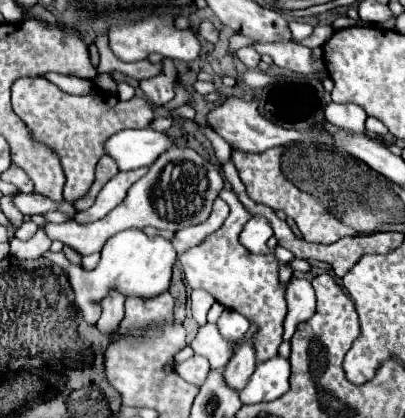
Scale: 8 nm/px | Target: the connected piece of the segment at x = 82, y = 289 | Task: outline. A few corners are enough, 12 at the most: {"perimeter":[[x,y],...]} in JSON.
{"perimeter":[[138,228],[112,236],[90,272],[62,251],[43,256],[68,272],[88,324],[110,288],[166,292],[178,254]]}

